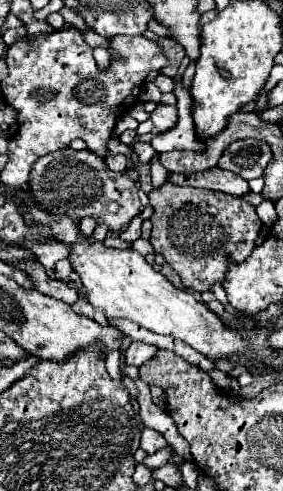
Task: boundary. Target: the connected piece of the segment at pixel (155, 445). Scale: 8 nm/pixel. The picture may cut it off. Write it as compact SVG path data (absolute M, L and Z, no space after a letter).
M148 427L142 431L140 447L142 447L148 455L152 455L152 453L164 449L166 445L168 445L168 443L166 443L166 439L162 437L162 433L158 433L158 431L154 431L154 429L148 429Z

